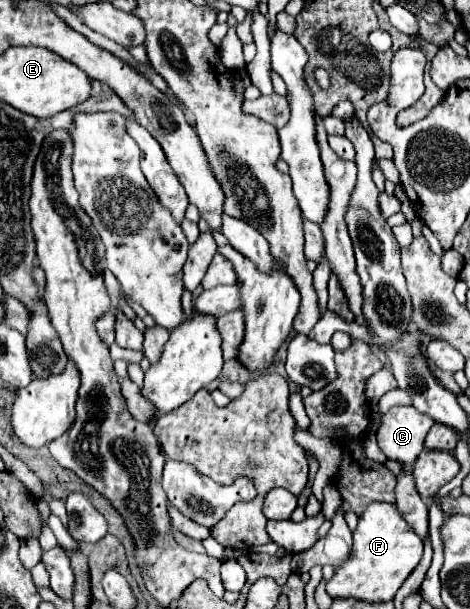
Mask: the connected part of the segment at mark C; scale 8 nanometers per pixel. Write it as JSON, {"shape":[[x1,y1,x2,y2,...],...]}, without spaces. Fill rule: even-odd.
{"shape":[[397,405,385,413,377,441,387,459,413,465,425,449,425,435,431,427,433,419,429,415,421,415,413,405]]}

